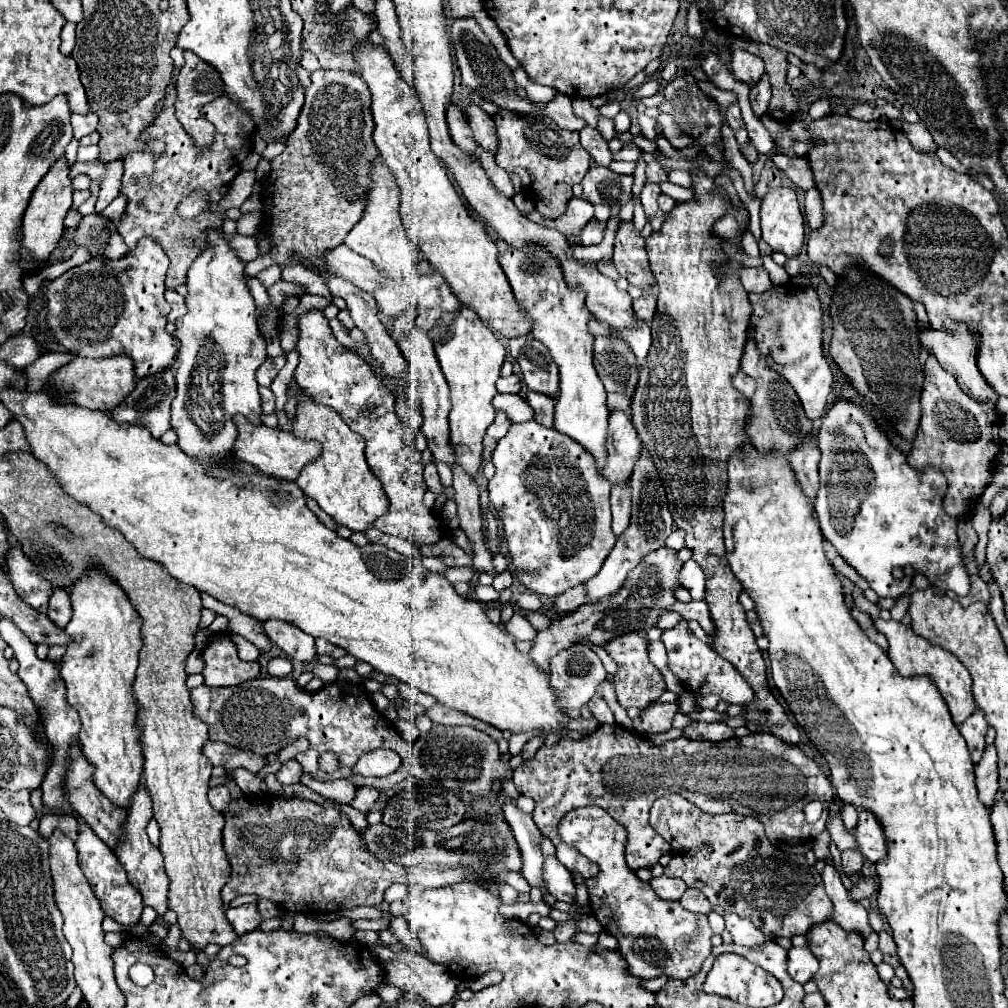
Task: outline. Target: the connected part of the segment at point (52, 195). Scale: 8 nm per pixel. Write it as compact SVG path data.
M63 157L45 175L45 181L41 181L41 185L37 185L37 189L31 197L31 203L25 211L25 217L23 217L23 245L29 251L29 255L37 261L37 265L43 265L45 261L49 261L49 255L53 253L53 249L57 247L57 243L61 239L63 219L73 203L71 193L73 193L73 189L71 189L71 181L69 181L69 167Z

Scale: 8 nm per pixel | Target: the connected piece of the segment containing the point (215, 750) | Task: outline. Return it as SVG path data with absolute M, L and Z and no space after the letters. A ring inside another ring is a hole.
M209 741L203 747L203 755L211 761L211 765L221 765L225 771L243 767L251 773L257 773L267 765L267 757L263 757L263 755L241 751L237 747L231 747L225 743L215 743L215 741Z

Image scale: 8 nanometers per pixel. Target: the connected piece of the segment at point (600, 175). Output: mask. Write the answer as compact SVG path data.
M591 167L589 173L581 181L585 199L591 203L607 203L607 205L625 205L629 199L629 191L633 185L631 175L613 173L609 167Z

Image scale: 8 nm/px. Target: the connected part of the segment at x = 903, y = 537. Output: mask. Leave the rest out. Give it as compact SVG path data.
M837 399L833 403L833 407L825 413L825 417L821 419L821 427L817 431L817 447L821 451L821 461L819 461L819 477L821 477L821 485L819 485L819 493L817 493L817 501L815 501L815 511L817 511L817 519L819 519L819 527L821 527L821 533L827 541L833 543L833 547L837 549L837 553L869 583L869 587L877 593L877 597L891 597L891 599L897 599L901 595L907 593L907 589L911 587L911 577L903 577L903 579L895 579L891 575L893 571L893 565L911 565L917 573L924 575L931 585L936 586L941 591L955 591L957 597L965 597L971 589L971 577L969 577L969 571L967 567L963 565L963 555L961 555L961 543L957 539L957 519L949 517L943 509L943 497L945 497L945 491L947 491L947 481L945 481L945 475L941 473L941 469L937 467L925 467L923 471L917 471L913 467L907 465L907 459L903 455L903 451L895 445L889 443L887 435L879 429L877 421L857 403L853 401L847 401L847 399Z

